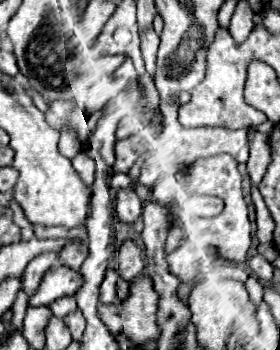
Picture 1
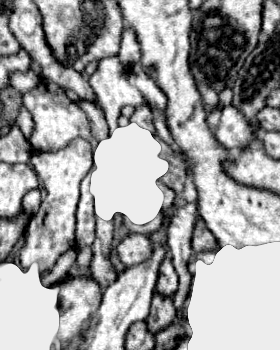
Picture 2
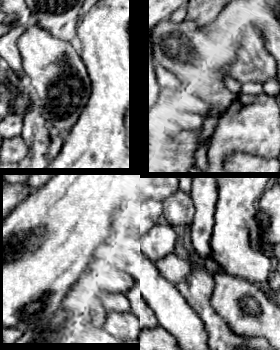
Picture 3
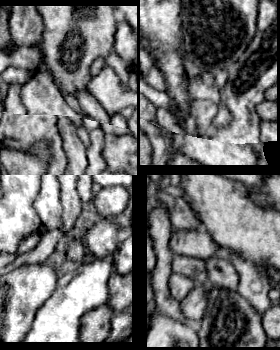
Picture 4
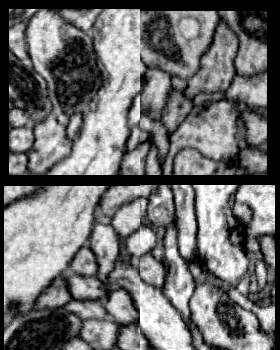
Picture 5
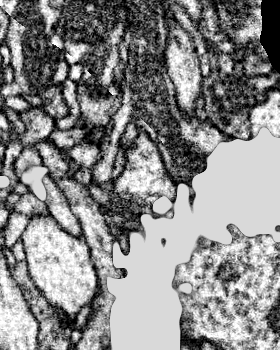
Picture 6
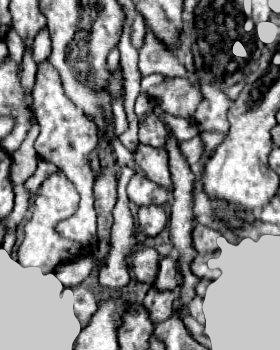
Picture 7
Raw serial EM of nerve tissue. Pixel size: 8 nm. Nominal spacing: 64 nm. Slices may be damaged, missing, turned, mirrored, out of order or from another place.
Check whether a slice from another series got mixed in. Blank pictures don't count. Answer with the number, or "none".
6

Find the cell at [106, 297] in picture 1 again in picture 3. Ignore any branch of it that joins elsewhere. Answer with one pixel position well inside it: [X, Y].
[141, 316]

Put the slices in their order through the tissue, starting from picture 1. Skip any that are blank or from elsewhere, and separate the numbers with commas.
1, 7, 4, 2, 5, 3

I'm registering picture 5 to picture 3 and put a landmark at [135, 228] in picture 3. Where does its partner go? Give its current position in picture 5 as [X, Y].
[123, 241]

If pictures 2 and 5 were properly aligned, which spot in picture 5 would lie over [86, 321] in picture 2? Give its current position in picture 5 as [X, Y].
[200, 340]

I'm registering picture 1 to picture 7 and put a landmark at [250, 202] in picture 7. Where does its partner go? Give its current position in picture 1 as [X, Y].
[33, 217]

